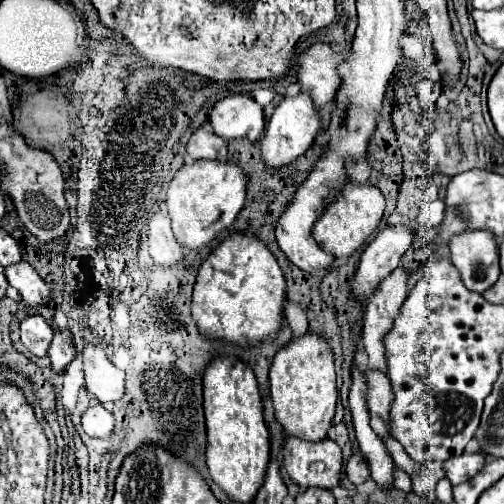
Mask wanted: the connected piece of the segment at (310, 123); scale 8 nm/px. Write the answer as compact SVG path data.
M300 91L296 97L284 97L284 101L276 107L276 111L268 123L266 135L262 139L262 157L264 157L266 165L282 167L282 165L288 165L290 161L294 161L298 155L302 155L306 149L312 147L320 127L322 127L320 111L314 107L308 93Z

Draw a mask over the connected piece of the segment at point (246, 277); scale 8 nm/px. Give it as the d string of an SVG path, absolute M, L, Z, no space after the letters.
M230 233L202 261L194 295L192 315L202 335L230 343L258 343L280 327L286 299L286 281L276 257L250 233Z

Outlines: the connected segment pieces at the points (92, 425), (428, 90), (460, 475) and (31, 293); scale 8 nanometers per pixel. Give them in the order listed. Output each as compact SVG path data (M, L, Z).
M102 405L96 407L88 407L82 413L82 429L90 435L90 437L108 437L114 429L114 415L104 409Z
M422 79L422 81L418 81L418 85L416 85L416 95L418 95L420 107L422 107L424 111L428 111L428 109L436 103L436 99L438 99L440 93L442 93L442 85L440 85L440 83L434 83L434 81L430 81L430 79Z
M462 453L458 457L450 457L446 459L446 463L442 463L444 471L446 471L446 479L452 485L464 483L470 477L474 477L478 473L478 469L484 467L484 455L480 453Z
M20 261L16 265L6 267L4 273L8 277L8 283L20 293L22 303L26 307L40 307L40 305L46 305L50 301L48 285L34 271L34 267L28 265L26 261Z

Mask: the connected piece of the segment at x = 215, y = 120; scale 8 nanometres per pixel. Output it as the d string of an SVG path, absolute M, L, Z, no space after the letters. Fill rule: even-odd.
M232 95L220 99L208 113L210 125L222 139L248 137L258 141L264 133L264 111L248 95Z

